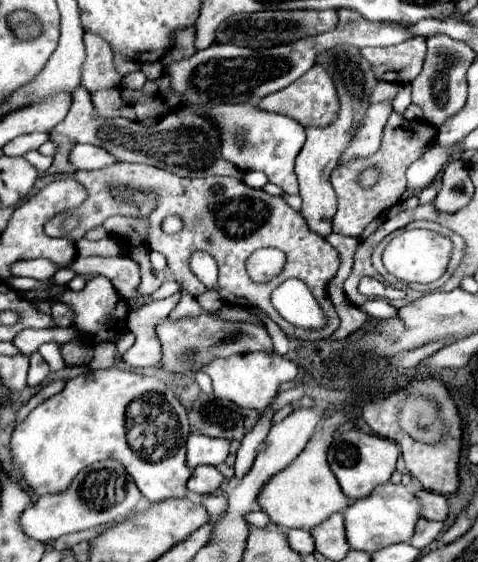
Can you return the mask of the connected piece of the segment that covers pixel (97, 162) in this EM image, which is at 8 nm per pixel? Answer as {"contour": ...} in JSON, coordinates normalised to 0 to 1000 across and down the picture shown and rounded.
{"contour":[[[155,256],[146,270],[146,292],[155,292],[159,302],[201,302],[230,295],[238,288],[243,288],[238,278],[192,256]]]}

